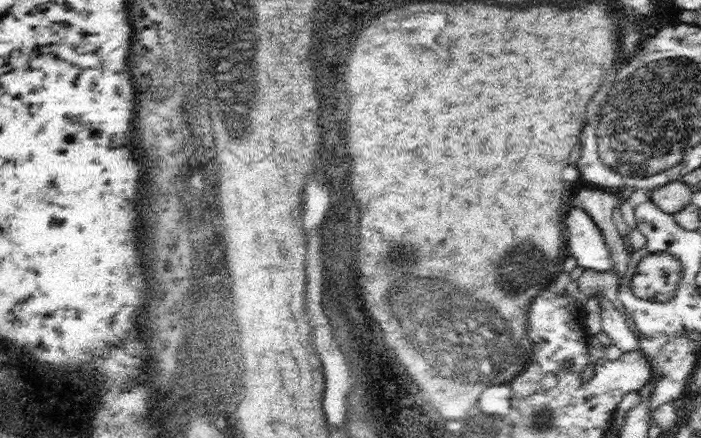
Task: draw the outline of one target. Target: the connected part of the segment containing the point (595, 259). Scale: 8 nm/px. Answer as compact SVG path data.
M573 206L565 214L565 244L563 250L565 254L573 256L579 266L585 270L595 270L595 272L609 272L613 268L611 254L605 246L605 238L601 230L595 226L595 222L589 218L585 208Z

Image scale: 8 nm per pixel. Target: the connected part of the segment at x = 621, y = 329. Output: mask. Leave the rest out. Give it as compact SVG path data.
M599 296L601 304L601 332L609 336L611 346L615 346L621 356L633 354L639 350L639 338L633 336L633 332L625 324L625 314L619 314L603 296Z

